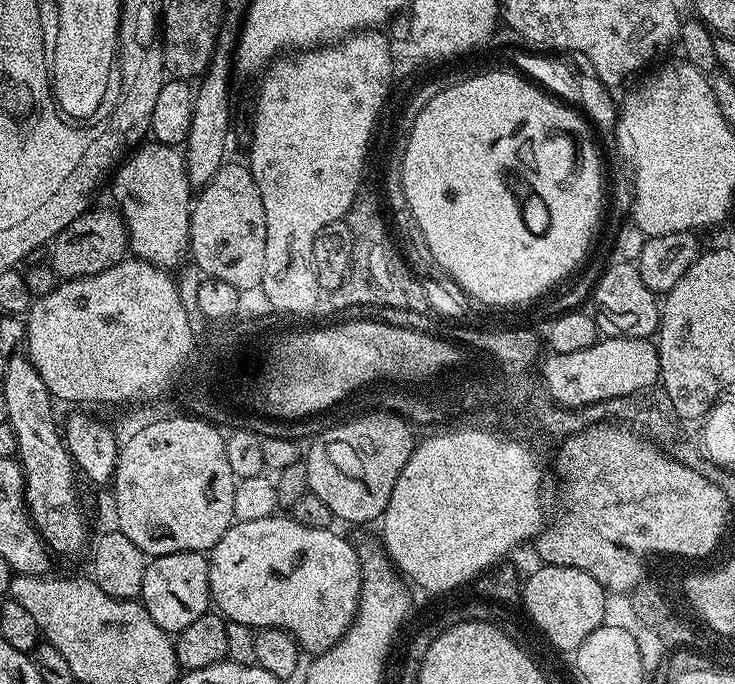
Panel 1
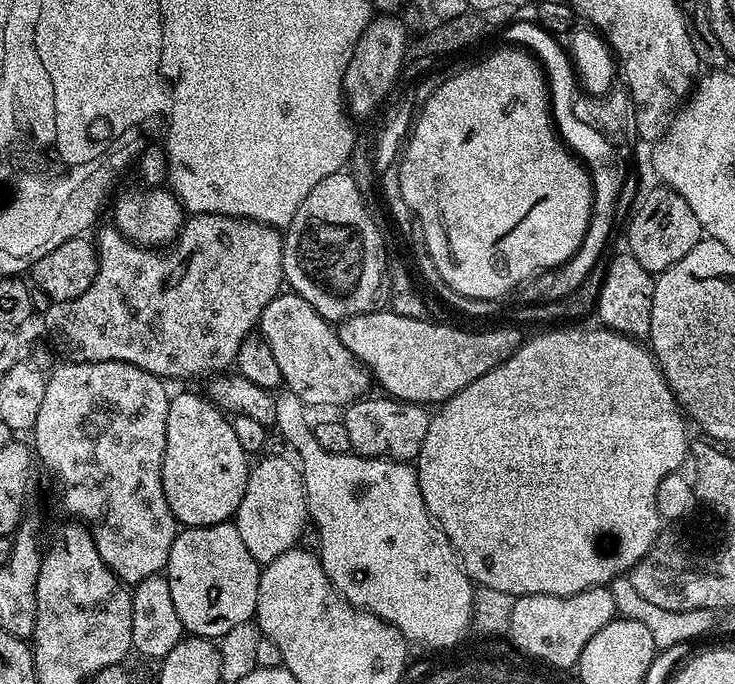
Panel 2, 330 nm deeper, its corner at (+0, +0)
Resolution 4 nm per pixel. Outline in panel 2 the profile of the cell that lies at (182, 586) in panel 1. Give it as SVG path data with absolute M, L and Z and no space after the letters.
M235 523L177 531L174 546L170 546L166 579L185 633L219 638L234 626L249 623L256 615L261 567L246 550Z

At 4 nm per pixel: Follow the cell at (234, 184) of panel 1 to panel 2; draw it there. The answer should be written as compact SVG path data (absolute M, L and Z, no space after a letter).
M201 212L189 215L183 222L179 235L168 251L149 251L147 247L128 240L113 226L107 226L94 236L96 257L98 258L98 274L94 274L94 282L90 282L90 290L76 300L62 300L49 303L47 312L43 313L44 328L48 331L51 347L55 349L65 361L73 364L82 362L102 362L103 360L117 360L138 366L150 374L172 380L188 380L191 376L208 376L223 373L231 369L236 362L238 346L248 336L253 335L259 325L262 310L266 310L268 303L275 296L281 295L282 285L285 283L284 267L282 266L282 250L284 242L281 233L268 224L259 224L253 220L243 220L237 216L223 216L222 214L202 214Z

